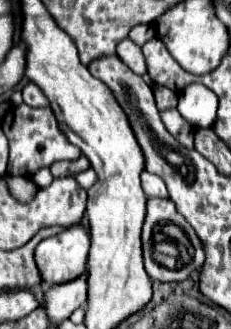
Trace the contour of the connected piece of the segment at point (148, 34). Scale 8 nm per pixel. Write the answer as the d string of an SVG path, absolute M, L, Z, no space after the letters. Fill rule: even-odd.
M137 25L132 28L128 36L134 43L141 47L146 41L150 41L154 35L156 35L156 31L154 31L152 25Z

